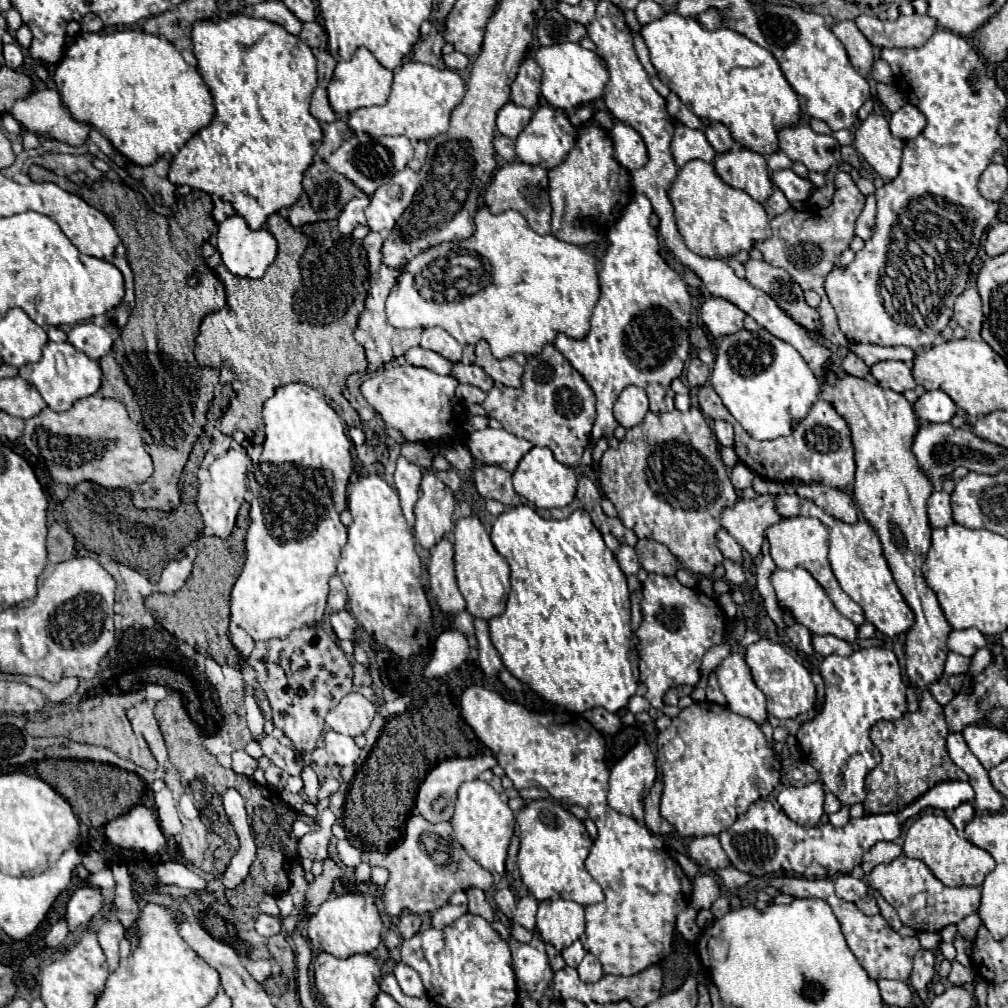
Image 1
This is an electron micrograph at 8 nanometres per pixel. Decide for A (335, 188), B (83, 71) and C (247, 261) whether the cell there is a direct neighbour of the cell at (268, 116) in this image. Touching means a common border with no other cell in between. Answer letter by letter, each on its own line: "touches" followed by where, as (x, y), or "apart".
A: touches (304, 174)
B: touches (213, 104)
C: touches (247, 223)

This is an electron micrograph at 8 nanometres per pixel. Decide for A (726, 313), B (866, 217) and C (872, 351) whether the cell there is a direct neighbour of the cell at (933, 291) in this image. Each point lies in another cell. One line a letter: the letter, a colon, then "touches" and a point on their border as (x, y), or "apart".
A: apart
B: touches (875, 218)
C: touches (884, 345)

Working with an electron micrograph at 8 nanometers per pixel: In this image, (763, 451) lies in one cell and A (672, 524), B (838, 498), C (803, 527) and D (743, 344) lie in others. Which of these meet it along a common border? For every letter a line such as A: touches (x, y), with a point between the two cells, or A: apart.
A: touches (702, 412)
B: touches (818, 483)
C: apart
D: touches (740, 423)

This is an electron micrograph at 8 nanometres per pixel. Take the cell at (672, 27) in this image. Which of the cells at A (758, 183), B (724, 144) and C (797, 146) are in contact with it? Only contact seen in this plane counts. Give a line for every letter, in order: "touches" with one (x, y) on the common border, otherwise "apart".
A: touches (751, 150)
B: touches (728, 130)
C: touches (781, 129)

